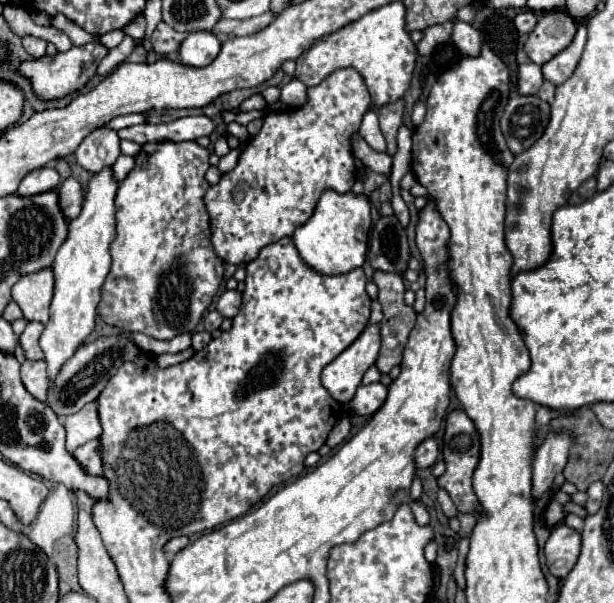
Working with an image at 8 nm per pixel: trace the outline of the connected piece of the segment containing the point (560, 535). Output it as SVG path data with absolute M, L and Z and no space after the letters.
M564 522L552 528L552 534L544 546L546 566L552 576L564 578L574 568L580 554L580 534L568 528Z

